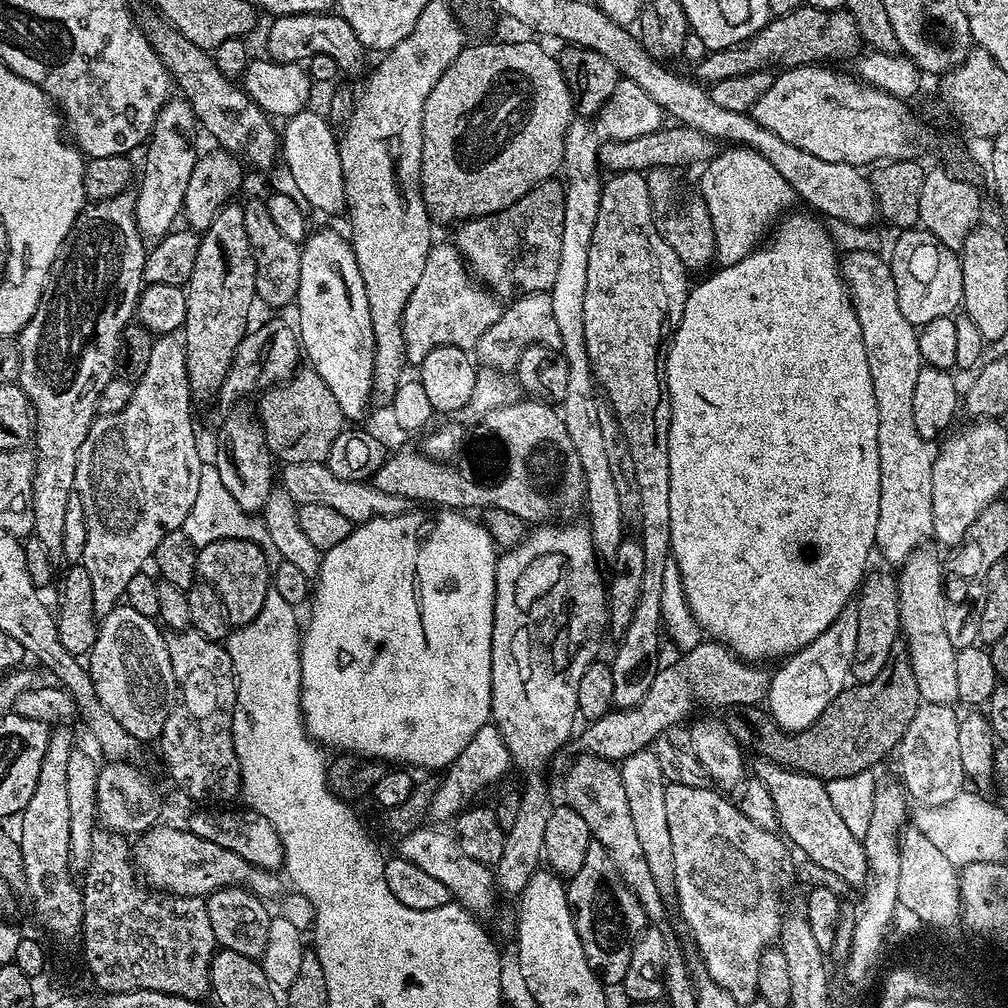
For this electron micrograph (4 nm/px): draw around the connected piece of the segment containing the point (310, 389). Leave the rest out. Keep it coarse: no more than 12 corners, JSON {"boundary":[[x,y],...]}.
{"boundary":[[311,368],[261,396],[265,444],[284,464],[325,463],[346,421]]}

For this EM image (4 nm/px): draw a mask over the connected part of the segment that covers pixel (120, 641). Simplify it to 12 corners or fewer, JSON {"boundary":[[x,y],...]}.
{"boundary":[[127,602],[99,621],[94,690],[134,739],[178,703],[165,633]]}

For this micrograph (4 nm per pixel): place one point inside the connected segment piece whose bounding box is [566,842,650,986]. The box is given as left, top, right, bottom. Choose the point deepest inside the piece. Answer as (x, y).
(609, 919)

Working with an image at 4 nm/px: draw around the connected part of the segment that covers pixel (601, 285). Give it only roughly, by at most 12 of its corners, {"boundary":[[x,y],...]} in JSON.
{"boundary":[[645,175],[601,187],[586,350],[629,443],[642,582],[613,705],[662,667],[670,337],[689,273]]}

